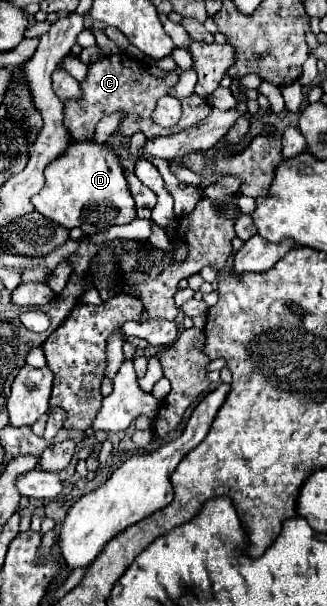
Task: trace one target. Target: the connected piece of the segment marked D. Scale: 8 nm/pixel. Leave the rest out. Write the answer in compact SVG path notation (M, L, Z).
M72 139L68 151L46 165L44 187L32 197L32 203L38 213L54 223L66 229L80 227L86 235L106 231L114 225L126 225L136 219L134 199L130 195L120 157L116 157L108 143L96 141Z

